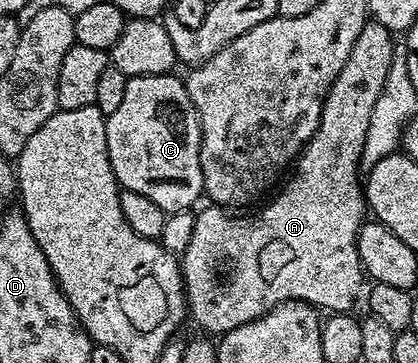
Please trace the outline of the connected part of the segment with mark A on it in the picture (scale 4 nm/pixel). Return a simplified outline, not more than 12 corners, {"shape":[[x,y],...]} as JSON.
{"shape":[[368,20],[295,175],[207,204],[181,255],[211,336],[365,290],[359,161],[397,42]]}

